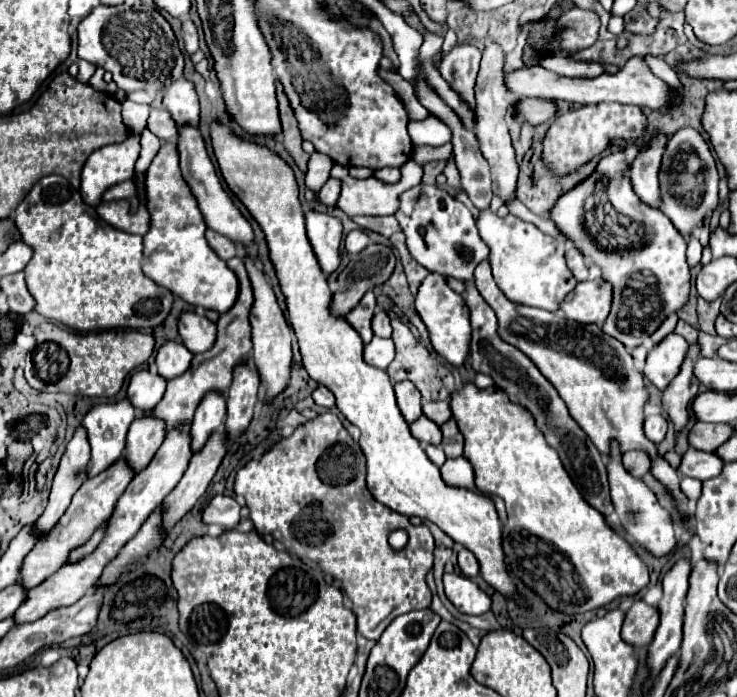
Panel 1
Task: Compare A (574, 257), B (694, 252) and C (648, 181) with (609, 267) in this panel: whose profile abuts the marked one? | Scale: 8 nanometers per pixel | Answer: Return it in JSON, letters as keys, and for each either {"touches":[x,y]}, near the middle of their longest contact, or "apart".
{"A":{"touches":[579,249]},"B":{"touches":[685,252]},"C":{"touches":[638,195]}}

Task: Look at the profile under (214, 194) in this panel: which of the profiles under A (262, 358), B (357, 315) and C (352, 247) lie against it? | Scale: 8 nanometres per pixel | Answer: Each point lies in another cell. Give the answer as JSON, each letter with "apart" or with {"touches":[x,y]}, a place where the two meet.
{"A":{"touches":[250,258]},"B":"apart","C":"apart"}

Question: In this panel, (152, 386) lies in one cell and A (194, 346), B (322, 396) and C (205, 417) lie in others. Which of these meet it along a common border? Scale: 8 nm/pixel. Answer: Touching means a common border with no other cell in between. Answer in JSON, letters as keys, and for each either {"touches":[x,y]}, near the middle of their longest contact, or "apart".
{"A":"apart","B":"apart","C":"apart"}

